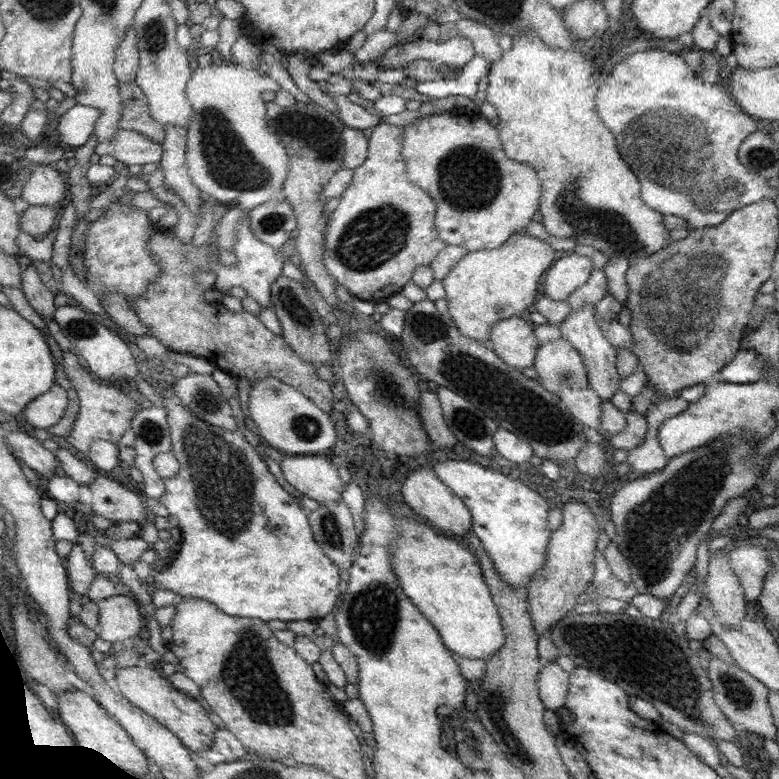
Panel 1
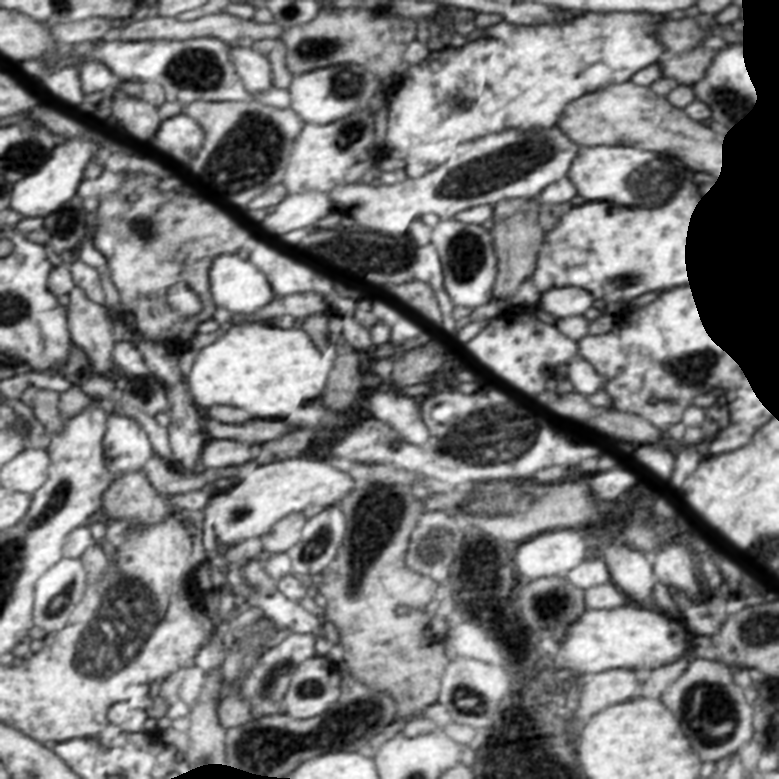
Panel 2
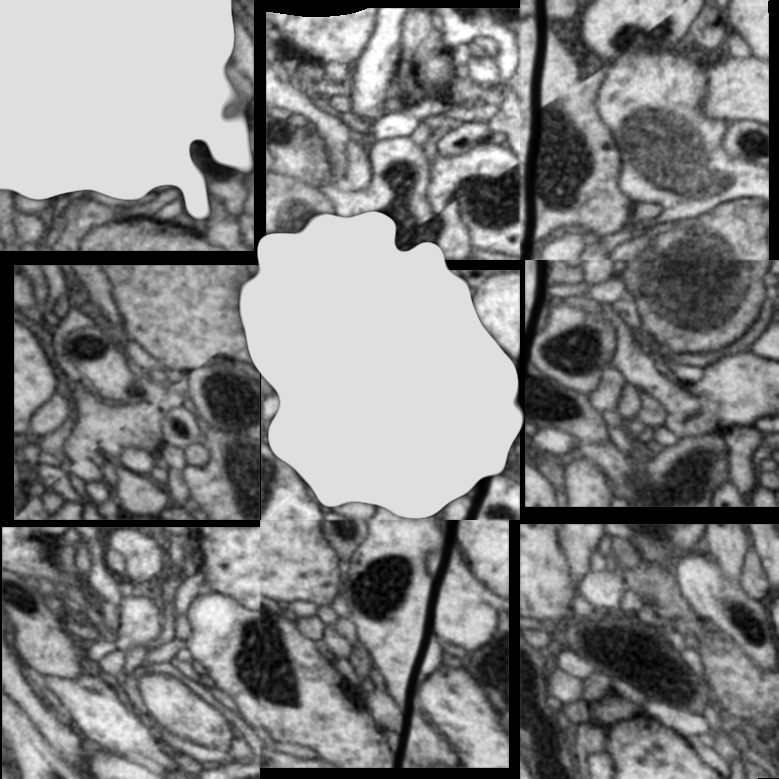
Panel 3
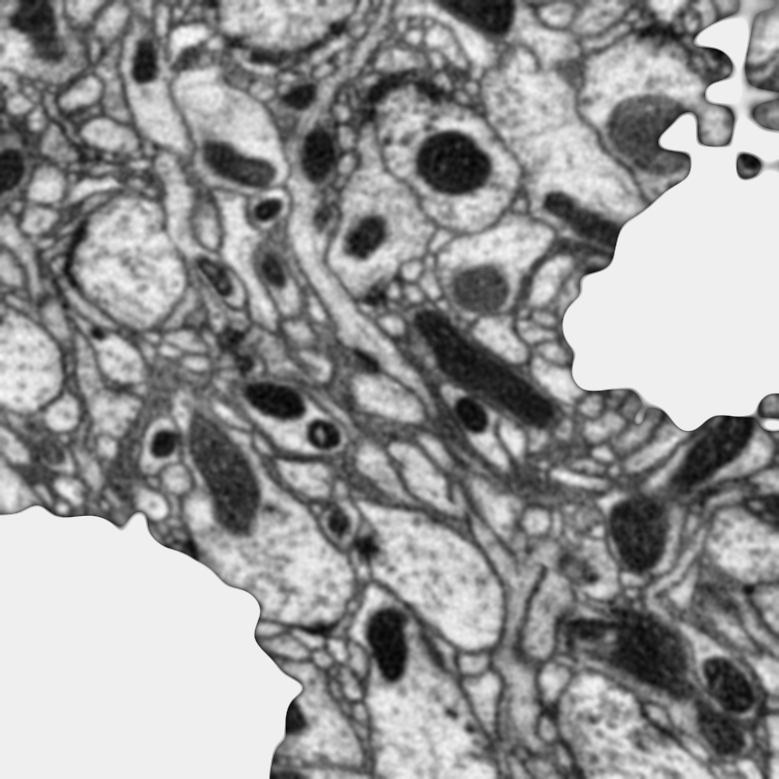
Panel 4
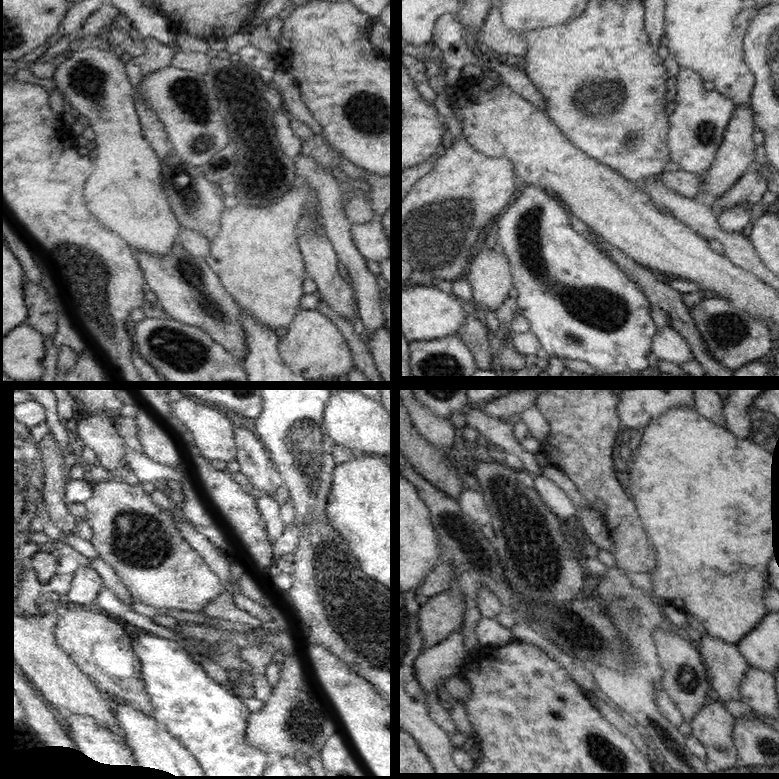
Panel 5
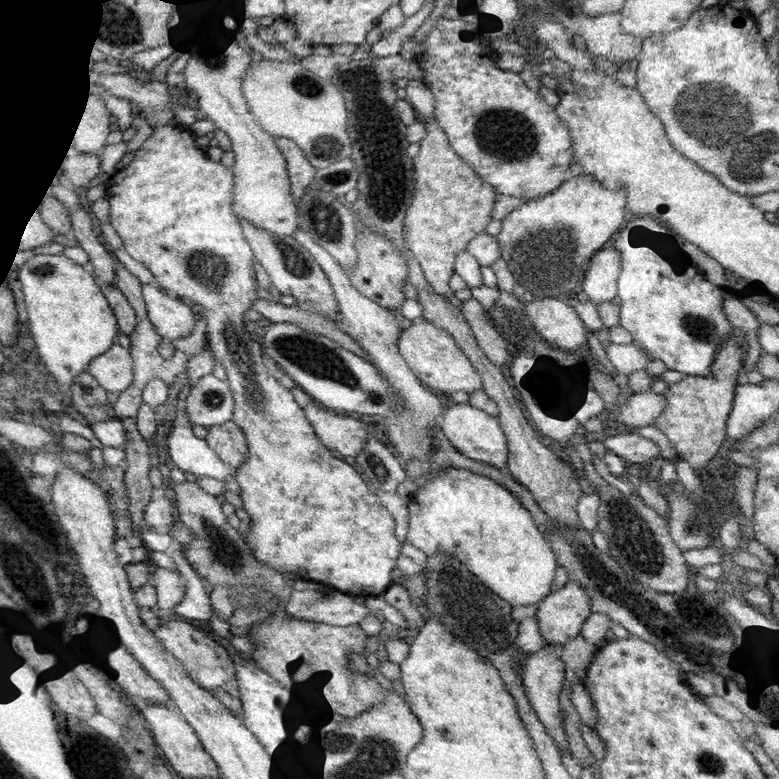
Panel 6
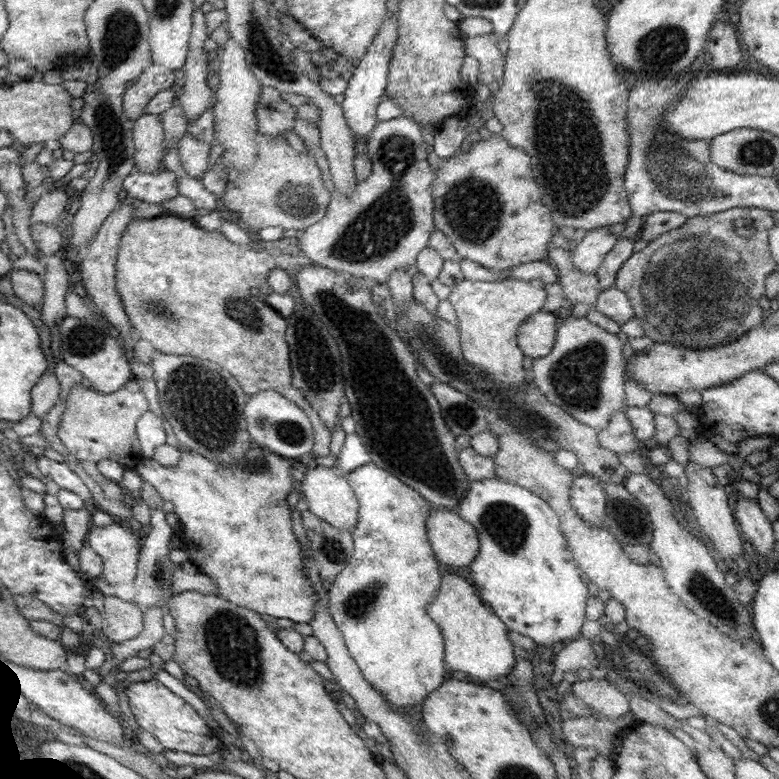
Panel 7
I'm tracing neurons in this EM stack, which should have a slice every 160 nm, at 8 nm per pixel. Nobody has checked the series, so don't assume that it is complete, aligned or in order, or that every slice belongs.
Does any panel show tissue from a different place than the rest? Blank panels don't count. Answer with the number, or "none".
2

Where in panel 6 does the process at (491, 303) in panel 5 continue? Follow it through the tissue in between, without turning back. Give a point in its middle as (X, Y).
(600, 284)

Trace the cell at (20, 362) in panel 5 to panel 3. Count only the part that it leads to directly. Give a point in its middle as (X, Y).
(48, 419)

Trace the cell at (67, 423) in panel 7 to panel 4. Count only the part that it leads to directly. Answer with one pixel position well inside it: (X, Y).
(112, 414)

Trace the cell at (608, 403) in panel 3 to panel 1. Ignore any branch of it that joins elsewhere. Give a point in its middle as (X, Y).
(579, 328)

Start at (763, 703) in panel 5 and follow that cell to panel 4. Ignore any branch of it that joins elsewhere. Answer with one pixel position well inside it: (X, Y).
(776, 680)

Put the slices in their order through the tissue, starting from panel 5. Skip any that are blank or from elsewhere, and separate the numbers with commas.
5, 6, 4, 1, 3, 7

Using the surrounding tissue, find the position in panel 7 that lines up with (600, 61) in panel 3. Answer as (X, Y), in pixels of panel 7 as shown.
(632, 55)

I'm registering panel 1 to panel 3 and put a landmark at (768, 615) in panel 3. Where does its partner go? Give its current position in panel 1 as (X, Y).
(763, 620)

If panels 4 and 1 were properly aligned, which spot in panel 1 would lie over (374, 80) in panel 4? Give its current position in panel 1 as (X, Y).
(382, 87)

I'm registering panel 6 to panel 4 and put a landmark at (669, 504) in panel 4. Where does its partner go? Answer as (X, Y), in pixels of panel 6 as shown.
(730, 488)

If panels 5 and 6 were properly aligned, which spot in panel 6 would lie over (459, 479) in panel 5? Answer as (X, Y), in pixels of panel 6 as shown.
(569, 484)

